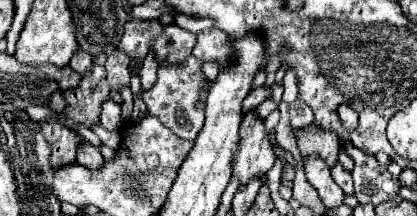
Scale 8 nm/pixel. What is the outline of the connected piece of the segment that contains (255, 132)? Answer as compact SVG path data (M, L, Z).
M254 110L246 112L240 128L240 150L234 158L234 176L246 184L250 178L266 174L274 162L276 154L264 128L264 120L260 120Z

